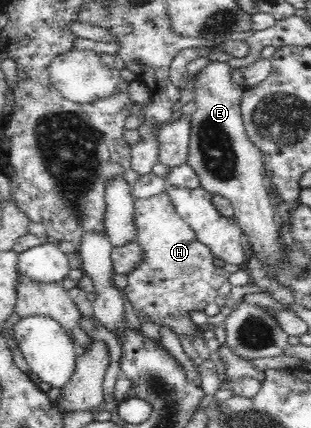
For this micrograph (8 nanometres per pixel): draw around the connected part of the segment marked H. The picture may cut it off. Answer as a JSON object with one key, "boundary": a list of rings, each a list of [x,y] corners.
{"boundary":[[[166,190],[154,197],[134,200],[136,245],[142,248],[138,266],[130,269],[125,297],[136,313],[150,315],[152,323],[166,325],[176,335],[192,337],[190,312],[204,310],[209,303],[219,301],[219,289],[230,272],[213,263],[211,251],[197,240],[195,231],[180,217]]]}

